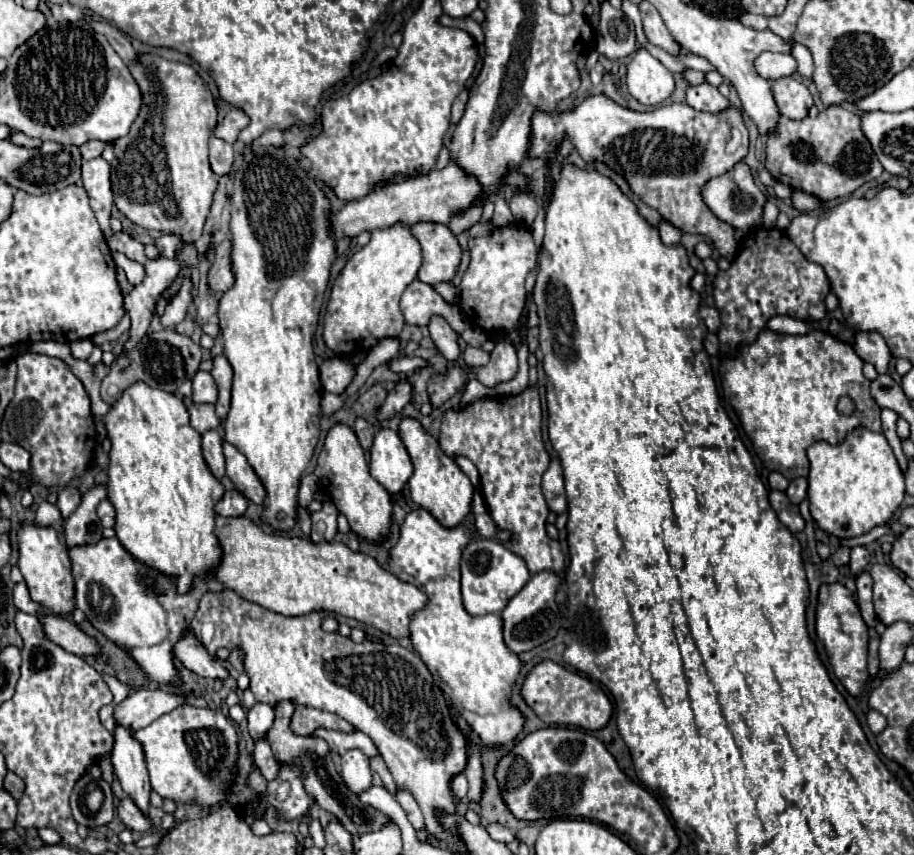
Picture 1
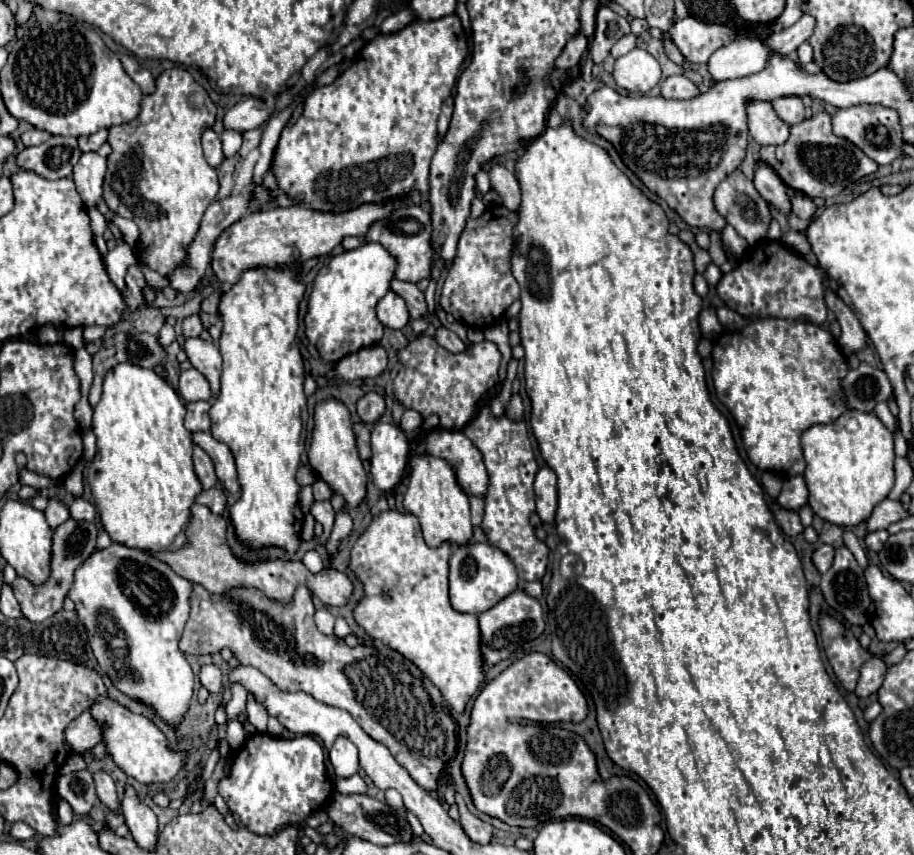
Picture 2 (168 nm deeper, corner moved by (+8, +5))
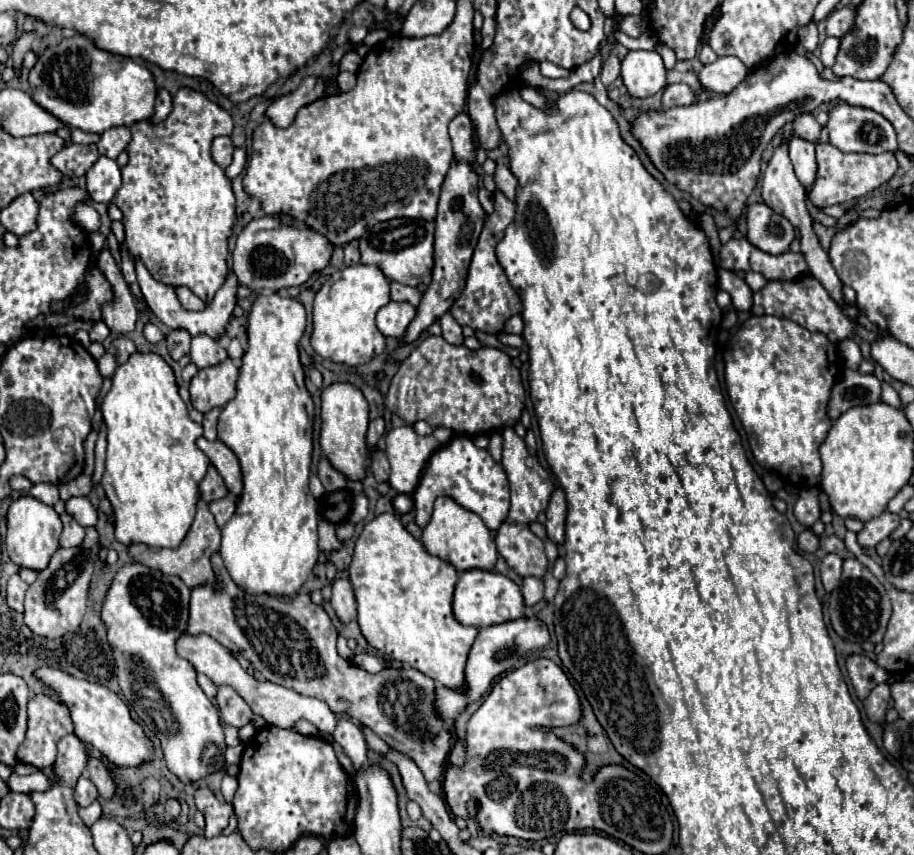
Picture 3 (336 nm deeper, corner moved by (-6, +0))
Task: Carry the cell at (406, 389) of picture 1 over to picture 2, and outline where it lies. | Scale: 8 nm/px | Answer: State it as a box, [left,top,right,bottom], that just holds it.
[358,392,386,424]

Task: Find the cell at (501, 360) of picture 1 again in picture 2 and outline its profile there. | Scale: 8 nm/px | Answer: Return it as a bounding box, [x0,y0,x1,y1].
[392,334,502,430]

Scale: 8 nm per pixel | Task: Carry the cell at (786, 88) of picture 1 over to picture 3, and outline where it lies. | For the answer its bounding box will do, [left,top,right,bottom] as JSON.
[792,113,822,141]

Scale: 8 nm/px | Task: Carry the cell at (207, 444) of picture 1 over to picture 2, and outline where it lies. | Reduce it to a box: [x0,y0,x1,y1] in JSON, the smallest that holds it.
[194,446,218,490]

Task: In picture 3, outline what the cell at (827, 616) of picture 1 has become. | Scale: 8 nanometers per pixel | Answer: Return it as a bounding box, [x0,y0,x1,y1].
[846,655,892,701]

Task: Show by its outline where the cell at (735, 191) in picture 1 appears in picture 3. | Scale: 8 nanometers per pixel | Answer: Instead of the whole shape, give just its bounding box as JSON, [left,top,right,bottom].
[746,203,796,255]

